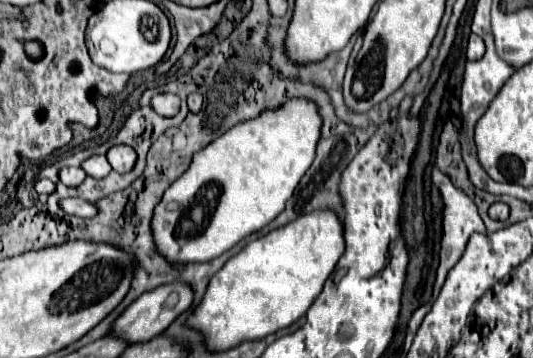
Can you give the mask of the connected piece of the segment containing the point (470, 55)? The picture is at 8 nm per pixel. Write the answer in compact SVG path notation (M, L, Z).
M471 35L471 37L469 37L469 45L467 45L467 59L469 59L469 61L475 61L475 59L479 59L483 53L485 53L485 45L483 45L481 37Z

